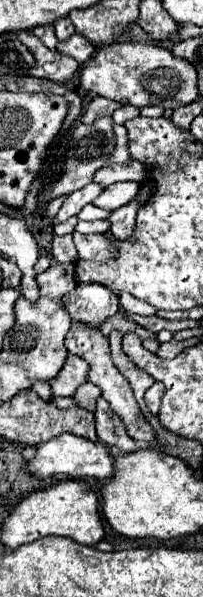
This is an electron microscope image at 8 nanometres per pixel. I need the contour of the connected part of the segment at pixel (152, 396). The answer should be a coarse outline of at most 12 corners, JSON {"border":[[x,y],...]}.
{"border":[[152,385],[146,403],[154,415],[160,411],[166,387]]}

